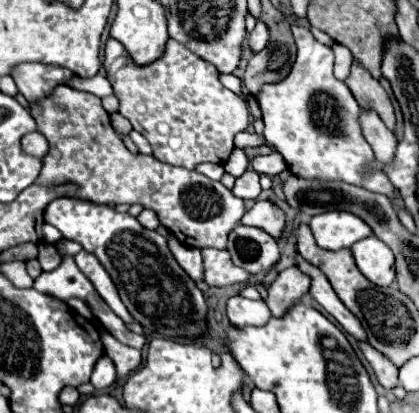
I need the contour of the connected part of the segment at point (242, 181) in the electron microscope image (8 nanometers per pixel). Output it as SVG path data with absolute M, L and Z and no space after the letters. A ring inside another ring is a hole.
M248 169L244 171L244 175L240 175L234 183L234 189L232 193L236 197L242 197L242 199L254 199L260 195L260 183L258 183L258 173L254 169Z

